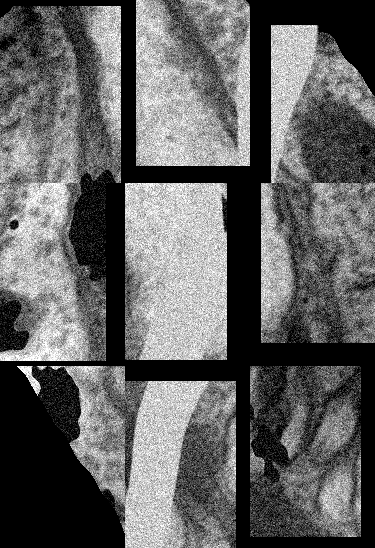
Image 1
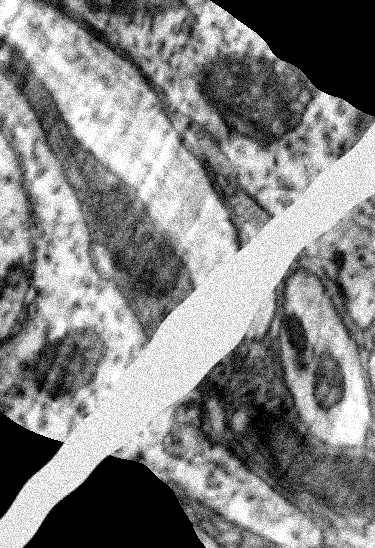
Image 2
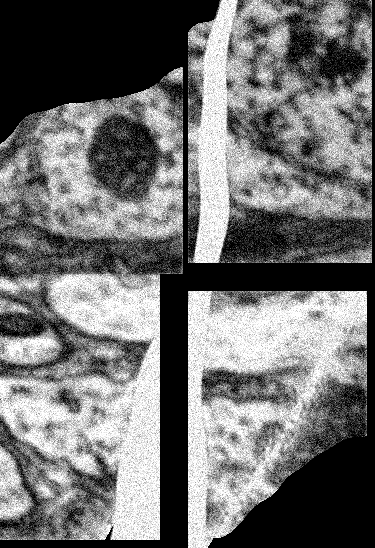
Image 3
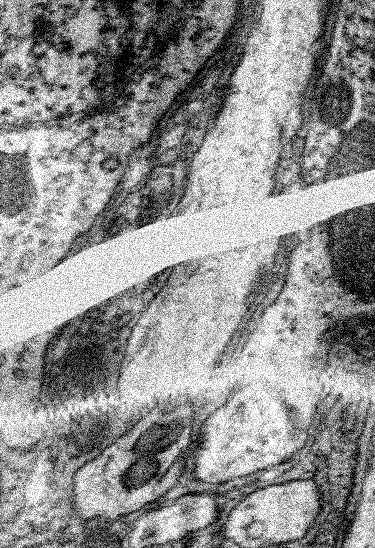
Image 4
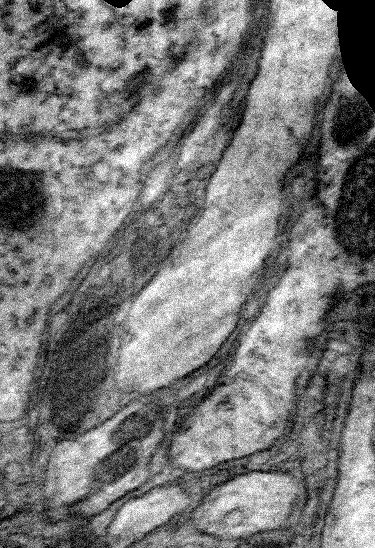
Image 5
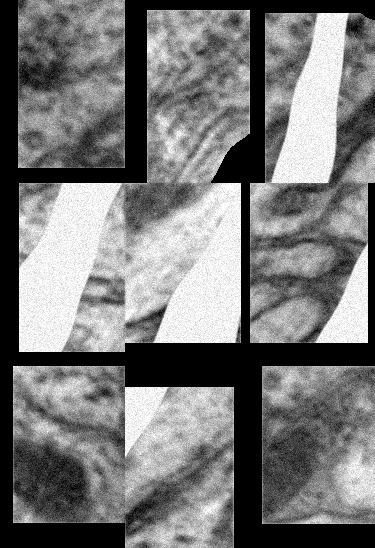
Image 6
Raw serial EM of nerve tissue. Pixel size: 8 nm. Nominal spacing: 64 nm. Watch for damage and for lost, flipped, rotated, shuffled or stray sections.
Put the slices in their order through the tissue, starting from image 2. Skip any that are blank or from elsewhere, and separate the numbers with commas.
2, 3, 1, 6, 4, 5

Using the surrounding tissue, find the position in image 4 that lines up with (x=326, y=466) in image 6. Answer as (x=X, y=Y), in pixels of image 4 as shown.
(x=117, y=377)

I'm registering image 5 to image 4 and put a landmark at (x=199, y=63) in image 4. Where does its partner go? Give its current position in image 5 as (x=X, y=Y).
(x=215, y=78)

